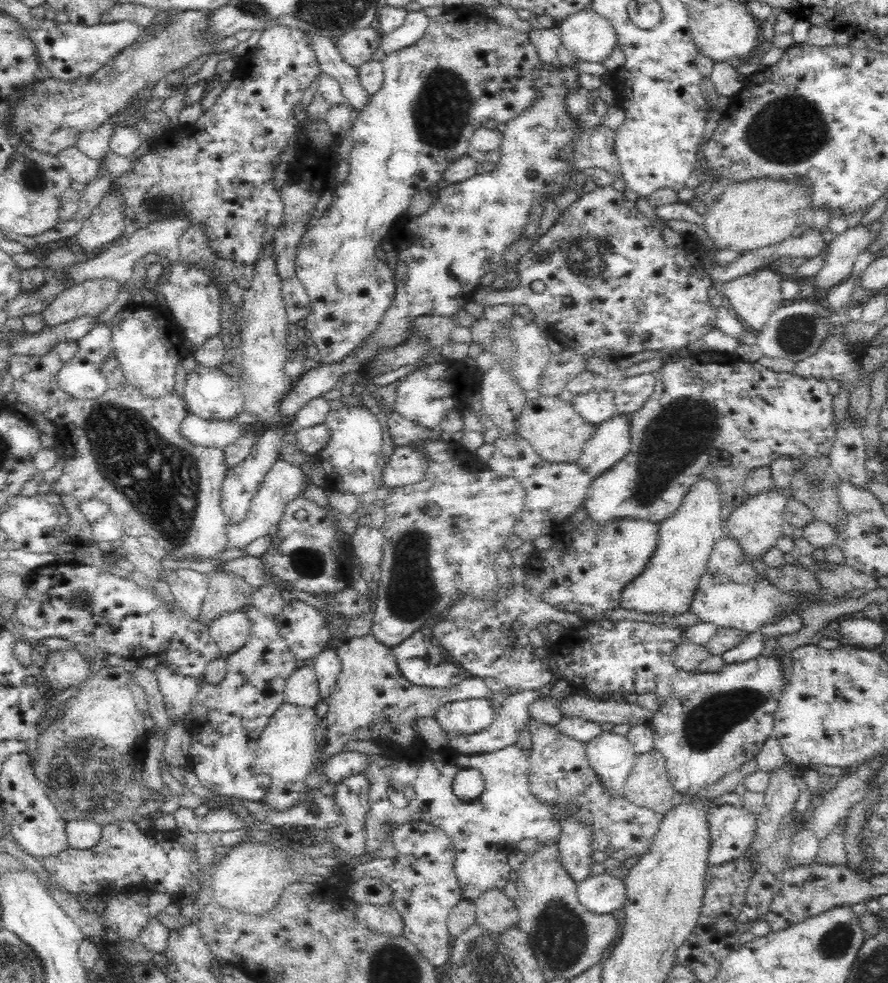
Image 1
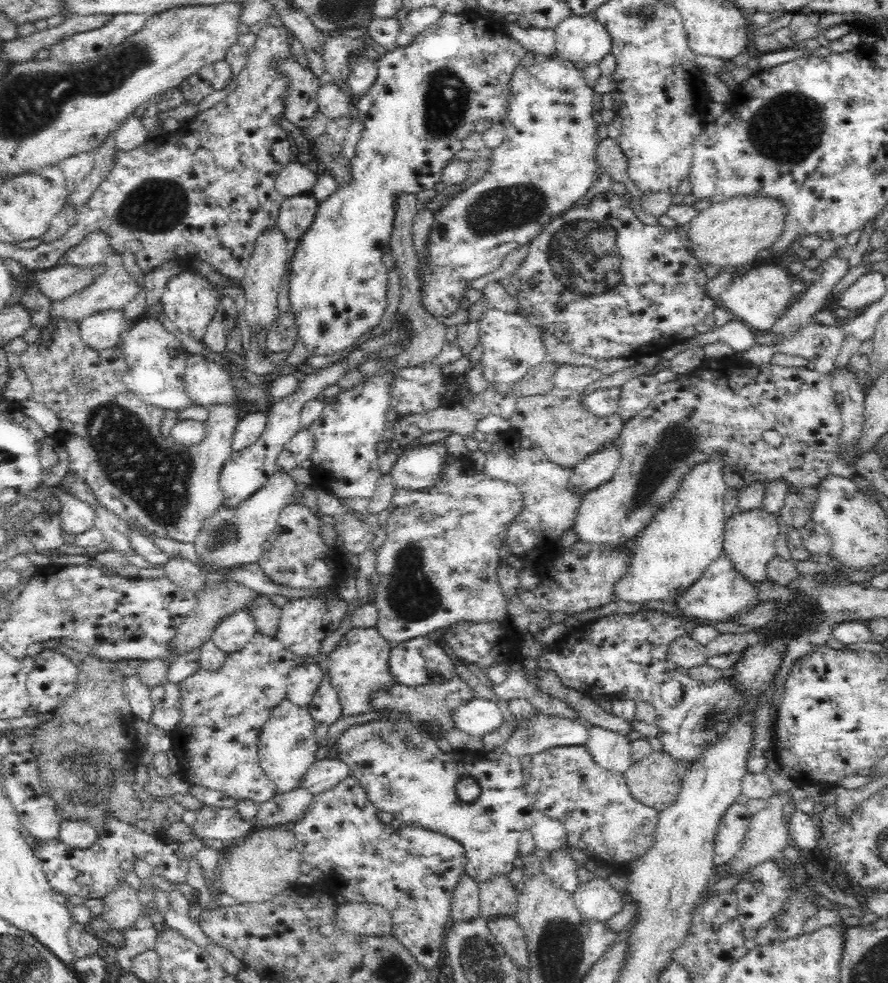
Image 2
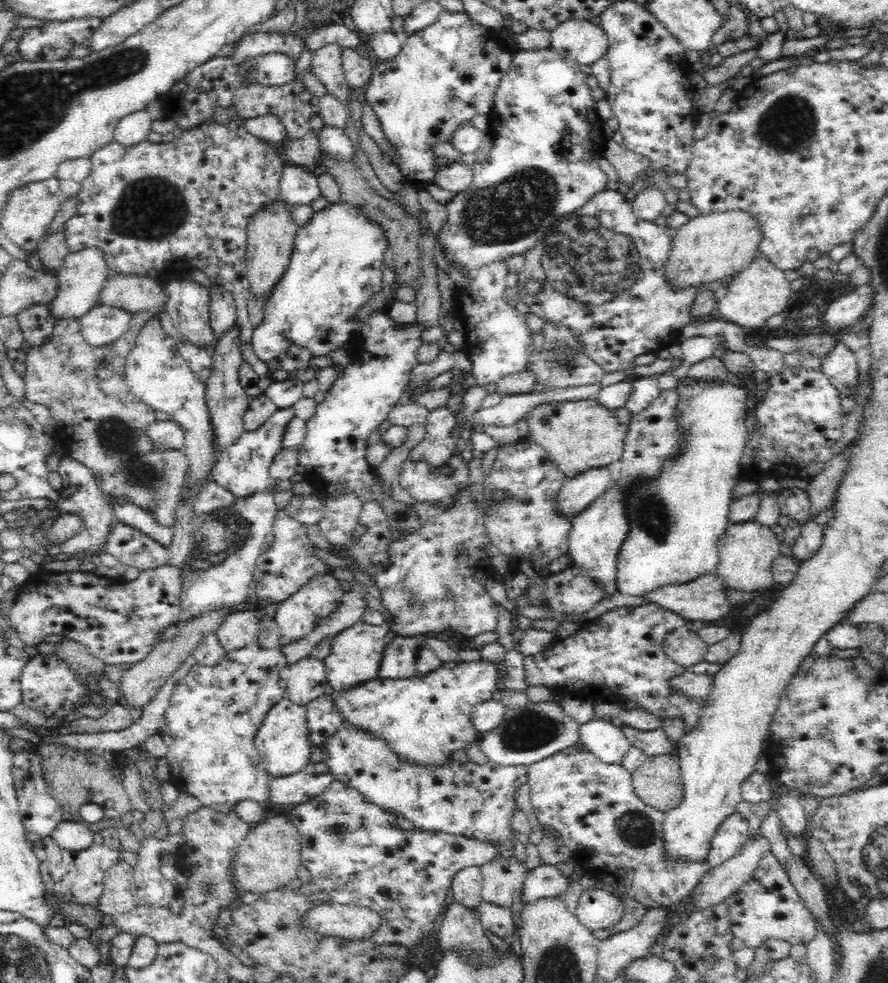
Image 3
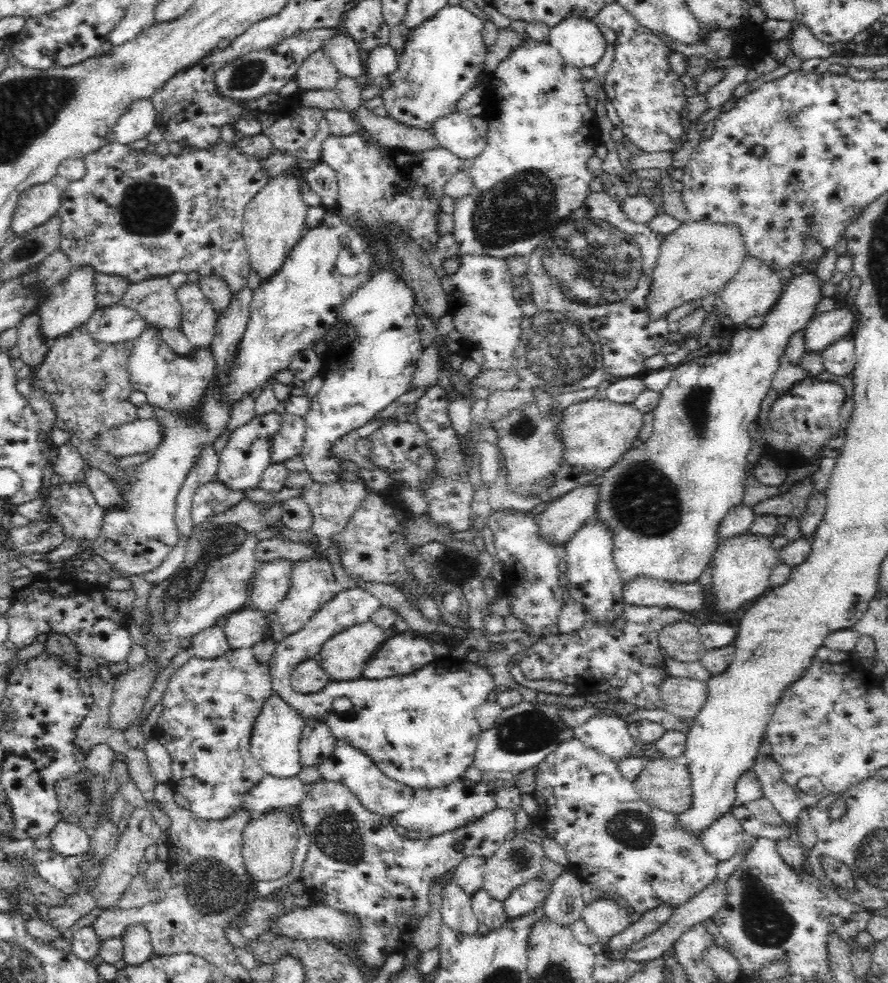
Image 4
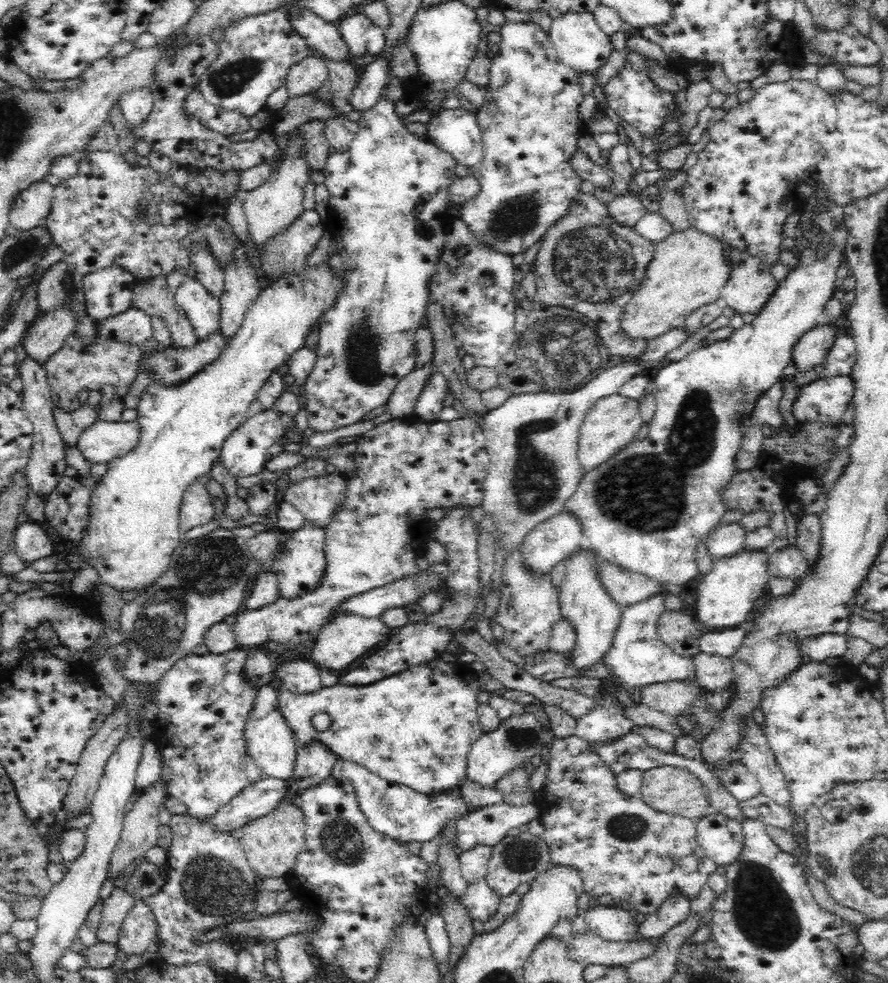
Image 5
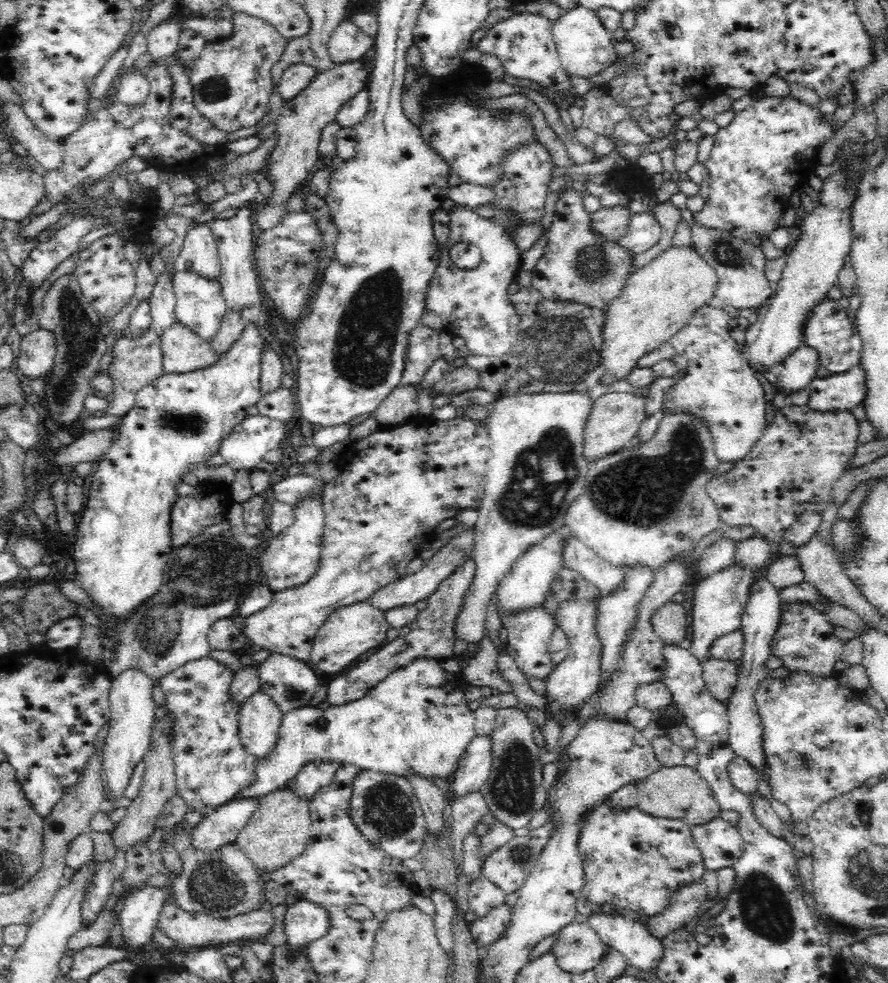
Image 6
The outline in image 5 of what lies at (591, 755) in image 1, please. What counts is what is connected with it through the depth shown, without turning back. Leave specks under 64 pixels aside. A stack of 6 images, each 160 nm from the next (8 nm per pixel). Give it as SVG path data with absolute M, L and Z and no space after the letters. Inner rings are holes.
M663 583L663 586L665 590L660 595L623 608L612 647L603 658L610 669L610 678L606 678L603 682L600 694L596 696L594 708L577 720L575 736L593 744L612 742L616 738L622 738L629 734L634 726L623 710L622 699L627 699L626 692L629 694L633 688L644 688L650 683L682 681L684 678L695 676L696 666L693 660L686 656L680 657L673 649L670 649L670 646L659 640L657 626L660 616L665 612L666 594L668 594L666 588L674 588L666 583Z

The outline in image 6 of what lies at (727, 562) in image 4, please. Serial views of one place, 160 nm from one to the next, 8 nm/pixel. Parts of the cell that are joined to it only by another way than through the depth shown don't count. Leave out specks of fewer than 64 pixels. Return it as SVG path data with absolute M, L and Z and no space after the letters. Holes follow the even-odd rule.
M738 563L723 568L716 574L711 574L698 582L696 586L692 612L692 640L689 652L704 664L710 658L712 642L724 634L730 634L741 629L741 619L744 615L751 589L758 578L758 570L742 567Z

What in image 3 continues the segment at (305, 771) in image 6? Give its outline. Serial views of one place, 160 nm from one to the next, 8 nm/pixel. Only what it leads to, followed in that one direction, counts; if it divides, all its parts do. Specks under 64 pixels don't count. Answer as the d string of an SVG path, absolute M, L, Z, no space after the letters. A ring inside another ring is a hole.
M322 694L306 705L308 739L312 746L322 748L325 742L332 738L338 728L345 722L342 713L338 711L334 699Z

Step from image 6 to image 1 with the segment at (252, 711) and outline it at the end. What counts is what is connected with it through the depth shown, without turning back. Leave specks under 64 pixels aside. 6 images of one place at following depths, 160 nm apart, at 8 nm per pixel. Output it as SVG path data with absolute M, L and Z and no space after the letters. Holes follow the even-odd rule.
M284 701L274 712L258 741L257 764L264 776L271 780L268 792L261 802L276 812L288 810L302 800L306 778L312 772L317 748L316 730L320 720L318 708L296 706Z

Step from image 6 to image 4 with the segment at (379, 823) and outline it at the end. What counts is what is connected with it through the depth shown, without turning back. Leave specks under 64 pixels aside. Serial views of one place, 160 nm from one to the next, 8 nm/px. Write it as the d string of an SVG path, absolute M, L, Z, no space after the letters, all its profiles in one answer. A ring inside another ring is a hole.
M337 741L330 757L322 759L318 766L321 778L330 782L340 782L353 792L360 802L374 814L378 814L394 826L404 826L406 830L417 830L424 837L438 836L452 832L476 822L484 814L496 808L496 785L493 781L472 782L465 777L457 778L448 786L433 789L413 789L401 782L393 781L382 773L374 761L354 746Z

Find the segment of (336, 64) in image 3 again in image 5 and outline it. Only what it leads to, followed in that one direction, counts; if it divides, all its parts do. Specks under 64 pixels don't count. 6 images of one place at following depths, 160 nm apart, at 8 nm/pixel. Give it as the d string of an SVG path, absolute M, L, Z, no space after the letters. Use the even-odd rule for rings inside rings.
M307 55L302 62L291 66L286 87L291 98L315 92L328 80L328 66L318 55Z

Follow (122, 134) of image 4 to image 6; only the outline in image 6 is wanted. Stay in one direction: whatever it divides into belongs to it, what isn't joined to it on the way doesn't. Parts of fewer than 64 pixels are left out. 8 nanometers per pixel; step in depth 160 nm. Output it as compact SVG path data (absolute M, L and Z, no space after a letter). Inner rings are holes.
M132 66L119 78L117 103L126 107L141 106L149 98L149 88L150 78Z

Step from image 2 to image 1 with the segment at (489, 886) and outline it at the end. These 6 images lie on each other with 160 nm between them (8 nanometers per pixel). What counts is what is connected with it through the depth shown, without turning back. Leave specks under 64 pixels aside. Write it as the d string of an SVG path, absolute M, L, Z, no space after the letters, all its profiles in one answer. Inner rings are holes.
M484 890L475 900L475 924L490 933L502 934L508 928L519 926L519 912L515 902L502 890Z

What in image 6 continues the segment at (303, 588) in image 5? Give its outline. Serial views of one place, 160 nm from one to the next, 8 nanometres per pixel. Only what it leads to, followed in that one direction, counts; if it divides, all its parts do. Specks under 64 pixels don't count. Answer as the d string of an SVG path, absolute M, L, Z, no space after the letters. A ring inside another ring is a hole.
M314 494L310 498L302 498L302 502L294 506L294 522L286 530L266 540L260 551L259 565L274 593L303 586L314 576L321 558L324 529L322 494Z

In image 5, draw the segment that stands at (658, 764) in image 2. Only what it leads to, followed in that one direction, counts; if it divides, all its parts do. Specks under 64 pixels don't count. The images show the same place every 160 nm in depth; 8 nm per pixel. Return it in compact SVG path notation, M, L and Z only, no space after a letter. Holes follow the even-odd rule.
M661 766L643 772L642 786L638 796L654 810L671 815L682 815L686 818L702 818L709 814L708 791L705 784L689 770Z

